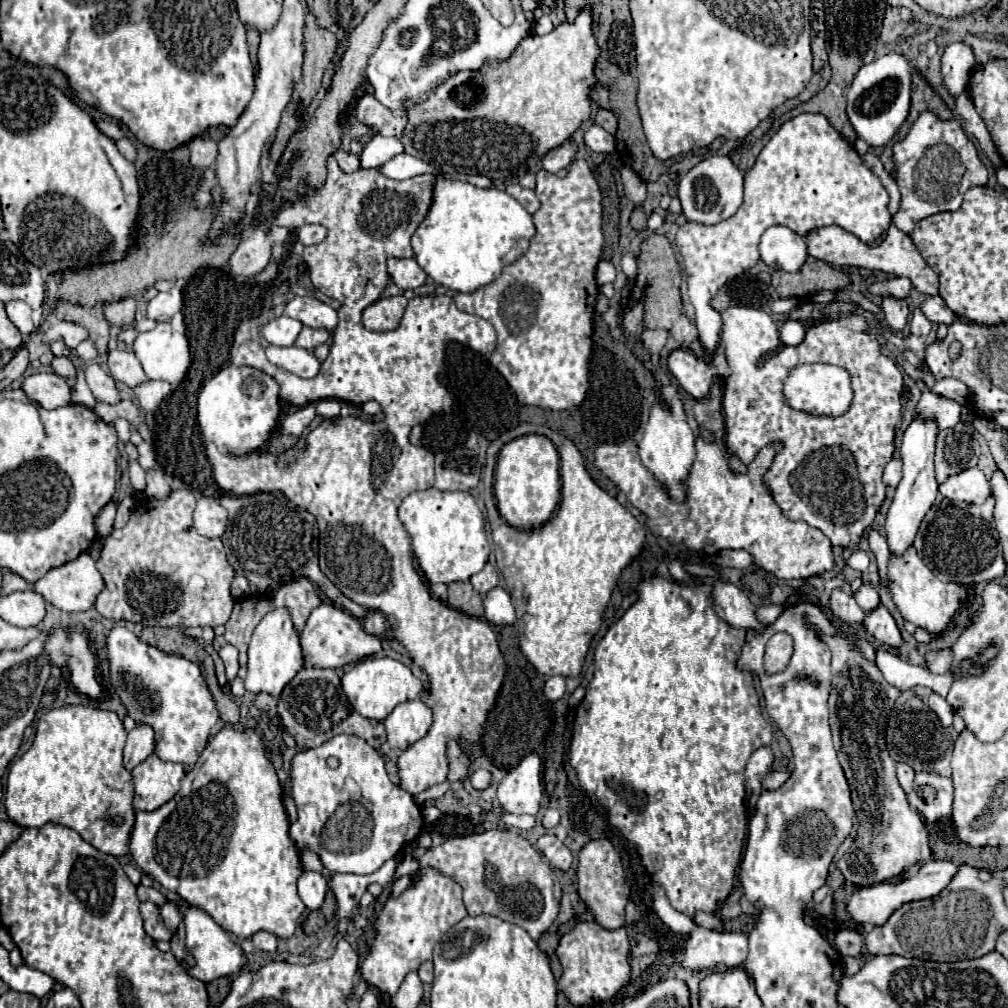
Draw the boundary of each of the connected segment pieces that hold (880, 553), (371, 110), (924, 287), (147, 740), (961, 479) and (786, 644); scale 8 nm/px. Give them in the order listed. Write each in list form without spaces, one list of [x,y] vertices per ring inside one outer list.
[[[871,530],[871,532],[869,532],[869,548],[871,548],[871,552],[875,554],[875,560],[877,560],[877,566],[879,566],[881,582],[889,588],[889,586],[891,586],[891,580],[889,580],[889,574],[887,574],[889,548],[887,548],[887,540],[885,540],[877,530]]]
[[[365,94],[357,104],[357,120],[377,128],[381,136],[401,136],[405,128],[405,116],[395,116],[389,108],[377,102],[371,94]]]
[[[823,226],[823,228],[815,228],[809,234],[803,236],[805,246],[809,256],[819,258],[831,266],[855,266],[855,268],[869,268],[869,270],[881,270],[887,274],[895,274],[895,276],[907,276],[913,284],[913,288],[917,288],[923,294],[937,294],[939,290],[939,280],[937,274],[927,266],[927,262],[921,258],[919,250],[915,248],[915,244],[911,242],[911,238],[907,234],[903,234],[901,230],[897,230],[895,226],[891,226],[887,230],[885,240],[881,242],[881,246],[873,248],[863,244],[857,236],[853,236],[851,232],[843,230],[841,226]]]
[[[135,726],[127,736],[125,758],[123,758],[125,770],[131,772],[137,764],[141,764],[145,758],[149,758],[153,754],[153,744],[155,744],[153,730],[149,726]]]
[[[967,468],[939,484],[939,492],[953,502],[983,504],[991,494],[991,486],[979,468]]]
[[[775,634],[767,642],[765,650],[765,674],[777,674],[787,668],[793,652],[793,640],[789,634]]]

